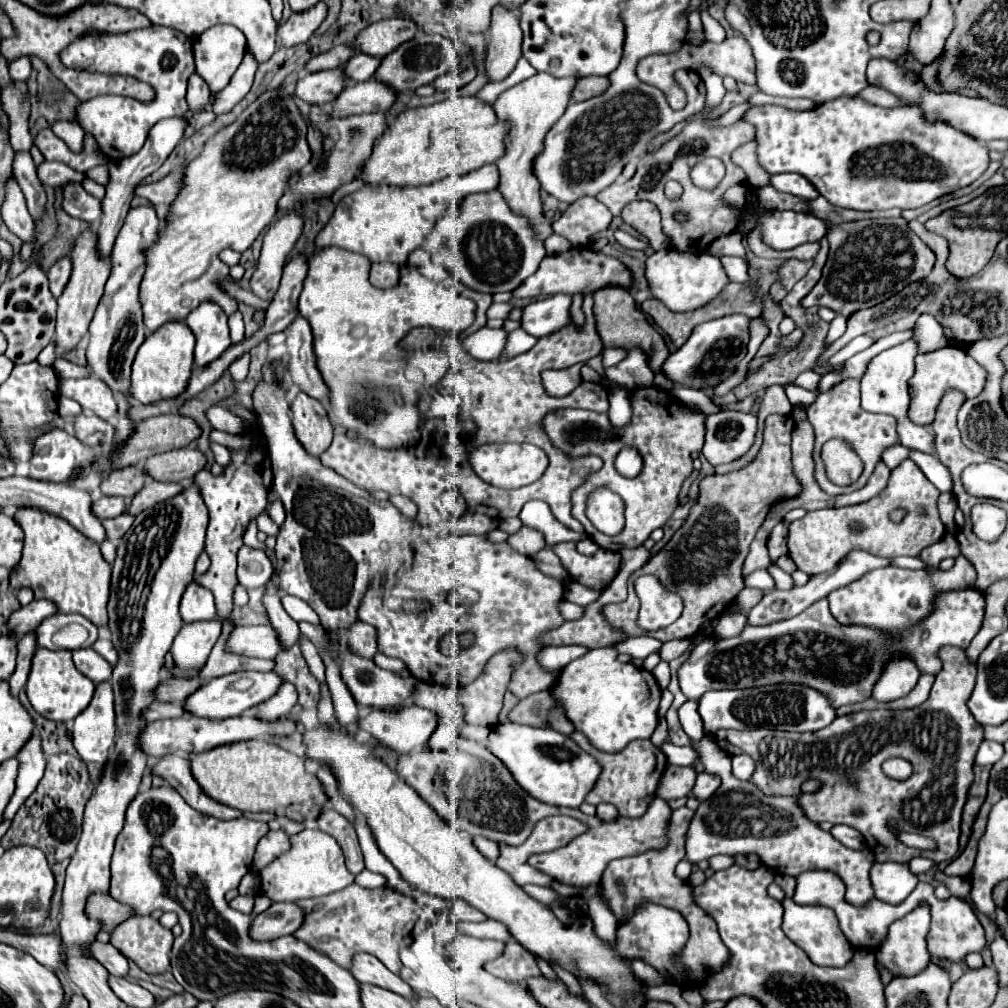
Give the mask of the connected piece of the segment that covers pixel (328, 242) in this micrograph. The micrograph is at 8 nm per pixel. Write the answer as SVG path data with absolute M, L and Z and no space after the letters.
M495 164L467 172L467 176L449 176L435 184L419 188L361 188L345 196L333 212L331 222L319 232L317 246L343 246L349 252L367 256L371 262L395 262L405 264L409 252L419 248L425 236L433 230L435 220L445 212L449 204L459 204L467 194L487 192L499 186L499 172Z

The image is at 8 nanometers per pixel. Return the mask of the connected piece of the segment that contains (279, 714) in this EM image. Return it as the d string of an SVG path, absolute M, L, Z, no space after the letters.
M283 682L283 688L279 688L279 692L275 692L275 696L271 696L271 700L265 700L263 704L259 704L259 710L255 712L255 718L259 720L279 720L285 718L293 704L297 704L297 690L291 682Z

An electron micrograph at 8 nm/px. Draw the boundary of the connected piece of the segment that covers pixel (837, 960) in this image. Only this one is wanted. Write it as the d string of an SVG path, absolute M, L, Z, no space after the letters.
M783 898L783 932L787 934L789 940L793 940L799 948L805 950L805 954L819 966L845 966L853 958L853 948L843 936L835 912L825 906L799 906L791 898Z

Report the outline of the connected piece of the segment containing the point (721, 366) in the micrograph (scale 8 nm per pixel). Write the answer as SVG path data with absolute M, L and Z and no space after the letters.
M729 314L703 322L695 326L689 340L663 362L661 372L675 386L715 388L717 384L727 380L735 372L737 364L745 358L747 342L749 342L749 318L743 314Z

